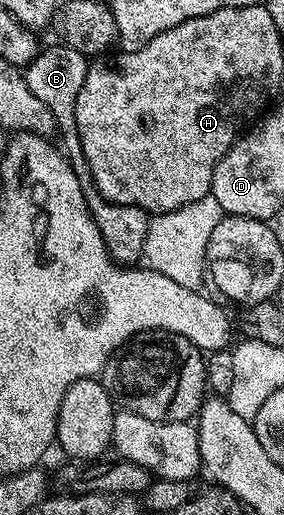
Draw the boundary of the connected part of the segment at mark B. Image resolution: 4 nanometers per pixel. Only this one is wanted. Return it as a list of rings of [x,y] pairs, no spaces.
[[[55,44],[41,49],[33,62],[23,67],[22,73],[30,92],[50,108],[56,121],[58,138],[64,141],[62,153],[68,159],[70,168],[74,168],[74,176],[78,176],[78,184],[82,188],[82,196],[92,213],[98,232],[102,232],[102,240],[108,249],[108,255],[117,264],[136,264],[143,259],[146,232],[150,221],[149,215],[137,206],[119,206],[107,202],[98,192],[94,184],[94,176],[90,176],[90,164],[86,164],[86,152],[82,152],[82,140],[78,136],[78,124],[74,120],[74,104],[78,100],[78,92],[82,92],[82,80],[86,80],[89,59],[82,52],[63,44]]]

